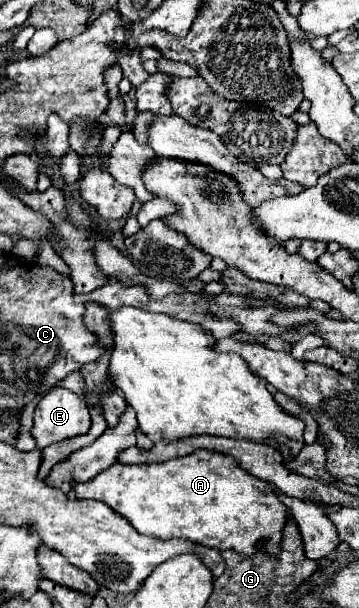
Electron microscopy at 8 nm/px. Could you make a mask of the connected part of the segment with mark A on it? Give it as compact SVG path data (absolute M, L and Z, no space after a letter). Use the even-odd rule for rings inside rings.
M196 450L190 456L172 458L166 462L152 464L114 464L102 474L94 476L90 482L74 484L78 500L98 500L108 504L116 514L126 518L140 534L154 538L186 538L216 550L234 550L242 556L254 556L262 550L268 556L278 556L282 530L286 524L286 506L278 500L274 488L266 482L260 482L248 474L238 462L224 454L214 454L208 450Z

